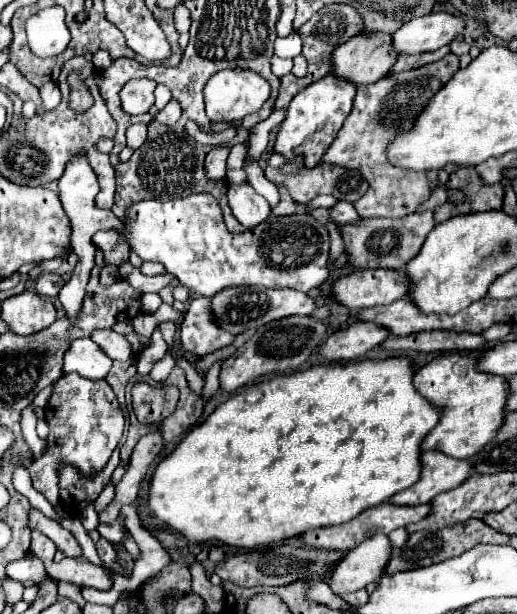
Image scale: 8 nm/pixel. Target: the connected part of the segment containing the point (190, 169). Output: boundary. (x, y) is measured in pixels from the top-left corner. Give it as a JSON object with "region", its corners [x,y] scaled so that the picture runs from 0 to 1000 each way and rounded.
{"region":[[[337,207],[337,217],[290,217],[282,233],[259,246],[259,256],[244,265],[224,269],[224,331],[217,334],[217,347],[236,357],[236,344],[248,334],[267,331],[275,324],[290,324],[290,314],[410,314],[433,347],[437,366],[445,376],[472,376],[472,370],[449,353],[441,327],[437,327],[437,305],[429,295],[414,298],[402,295],[395,285],[395,256],[410,243],[410,236],[379,236],[368,223],[356,220],[356,207]]]}

